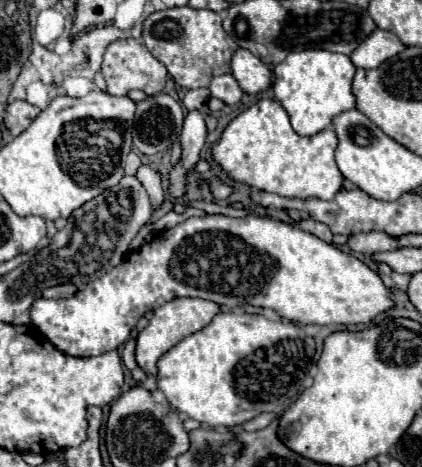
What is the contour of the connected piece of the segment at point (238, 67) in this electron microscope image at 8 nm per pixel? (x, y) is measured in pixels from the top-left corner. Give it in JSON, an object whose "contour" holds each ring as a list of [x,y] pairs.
{"contour":[[[238,48],[232,56],[230,66],[232,66],[232,76],[236,78],[240,88],[248,94],[264,92],[272,82],[270,70],[262,64],[260,58],[252,56],[252,52],[248,50]]]}

